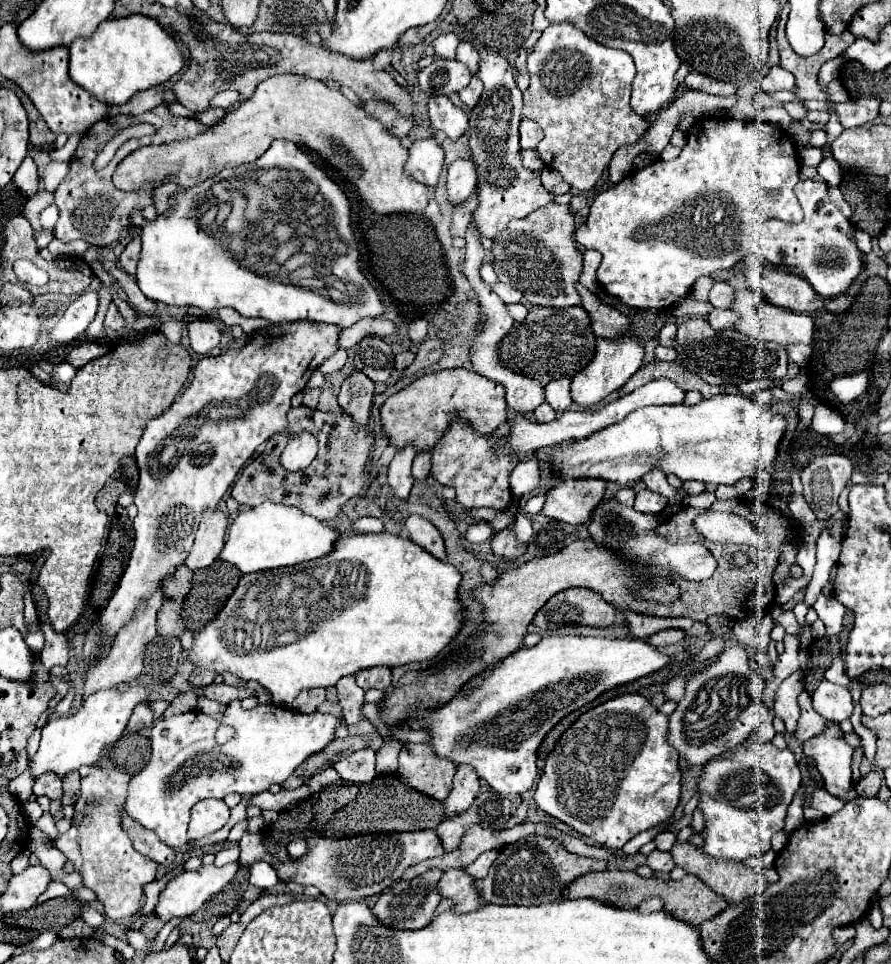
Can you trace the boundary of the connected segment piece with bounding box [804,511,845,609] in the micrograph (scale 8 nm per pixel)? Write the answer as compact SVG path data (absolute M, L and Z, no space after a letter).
M838 511L832 519L828 519L828 527L824 529L824 533L820 535L818 539L818 555L816 555L816 567L814 567L814 575L812 575L812 581L806 589L806 597L804 597L804 605L810 609L816 601L816 597L820 595L822 587L828 583L828 575L830 575L830 569L834 567L834 563L838 561L838 553L840 553L840 543L836 539L832 539L828 535L828 529L832 527L832 523L836 520L844 520L845 516L842 515L842 511Z

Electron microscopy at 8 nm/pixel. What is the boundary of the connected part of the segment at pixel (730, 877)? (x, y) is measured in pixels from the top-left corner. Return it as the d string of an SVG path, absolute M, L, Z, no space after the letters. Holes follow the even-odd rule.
M676 843L672 849L670 849L674 861L678 867L682 867L688 875L694 875L698 877L702 883L706 883L712 891L720 893L720 897L726 899L726 903L734 905L734 903L740 903L744 901L746 897L754 897L756 893L762 893L769 883L765 879L764 875L754 873L750 867L744 867L742 863L734 863L734 861L716 861L714 857L694 849L692 845L684 845L684 843ZM759 879L763 879L766 883L759 883Z

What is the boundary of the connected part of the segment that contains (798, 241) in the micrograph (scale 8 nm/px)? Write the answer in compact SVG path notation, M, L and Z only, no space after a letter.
M800 181L794 187L794 193L804 209L804 221L766 221L758 233L758 255L762 255L770 265L798 269L798 273L814 287L820 297L832 299L842 295L862 271L862 253L856 247L854 227L842 215L840 207L830 201L828 185L824 181Z

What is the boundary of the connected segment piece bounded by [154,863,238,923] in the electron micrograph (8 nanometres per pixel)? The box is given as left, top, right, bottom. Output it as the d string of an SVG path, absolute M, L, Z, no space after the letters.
M228 863L224 867L214 867L214 865L208 865L208 867L200 867L198 871L184 871L180 873L178 877L174 877L172 881L166 883L166 887L160 891L158 895L158 901L156 901L156 907L154 907L154 915L168 923L170 919L174 917L190 917L194 911L198 911L212 895L220 893L222 887L226 883L230 883L230 879L236 875L238 871L238 863Z

